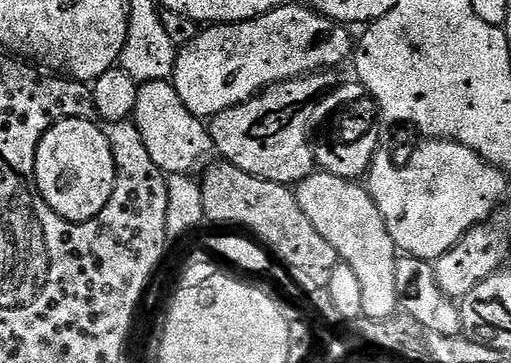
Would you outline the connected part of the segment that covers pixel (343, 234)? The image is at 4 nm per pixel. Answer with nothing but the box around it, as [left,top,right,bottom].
[294,170,400,319]

